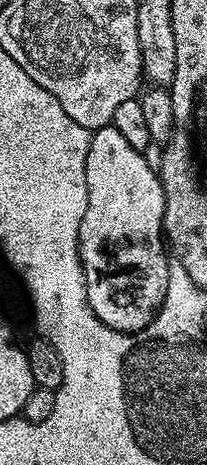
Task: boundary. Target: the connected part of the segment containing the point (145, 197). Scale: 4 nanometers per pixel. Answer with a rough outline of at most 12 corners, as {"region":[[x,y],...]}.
{"region":[[113,126],[91,137],[79,255],[143,243],[167,294],[163,185]]}

